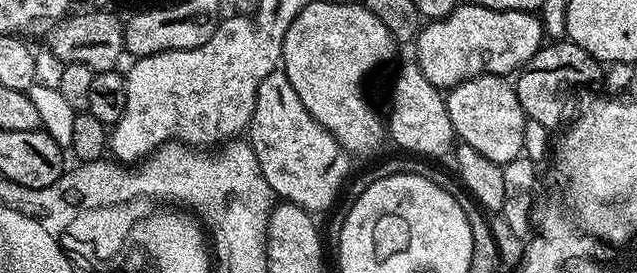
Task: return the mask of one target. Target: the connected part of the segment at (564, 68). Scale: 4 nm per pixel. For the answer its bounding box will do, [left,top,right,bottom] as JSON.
[513,41,605,129]

